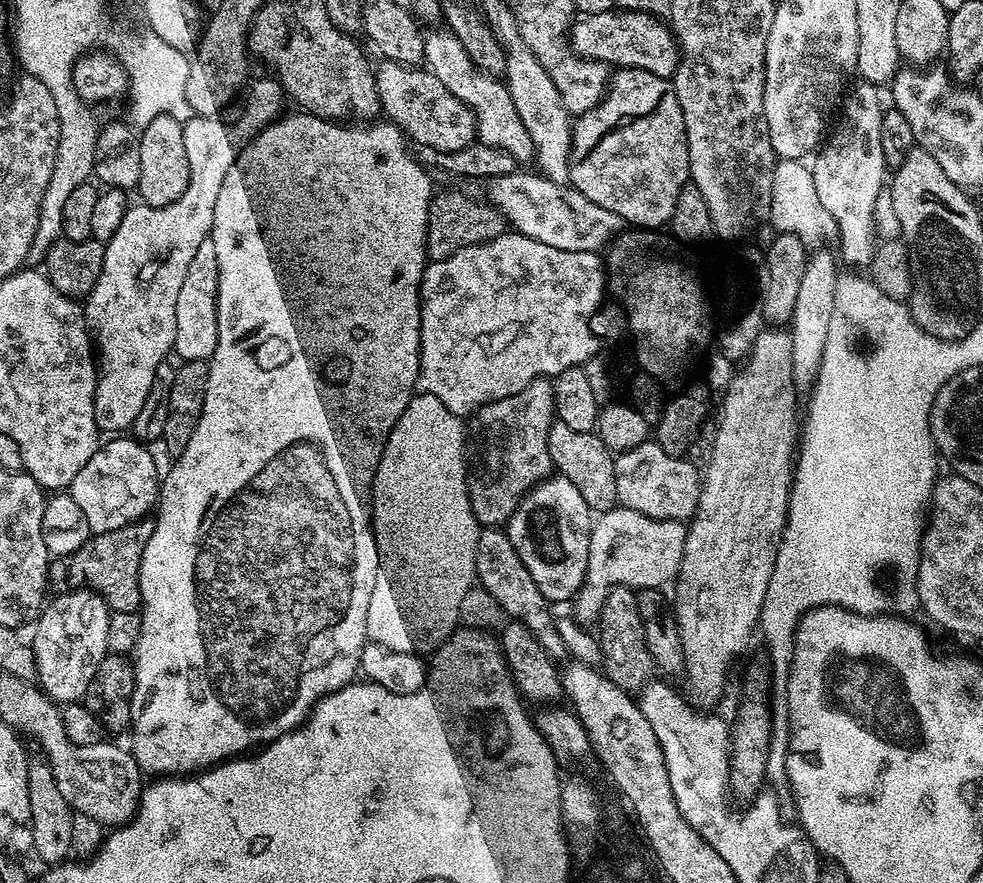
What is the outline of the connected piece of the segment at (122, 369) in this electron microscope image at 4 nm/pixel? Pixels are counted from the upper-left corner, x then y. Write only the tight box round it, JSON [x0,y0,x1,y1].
[84,117,225,434]

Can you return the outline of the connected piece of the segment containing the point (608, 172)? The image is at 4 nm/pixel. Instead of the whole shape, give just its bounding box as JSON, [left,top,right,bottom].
[574,92,690,230]

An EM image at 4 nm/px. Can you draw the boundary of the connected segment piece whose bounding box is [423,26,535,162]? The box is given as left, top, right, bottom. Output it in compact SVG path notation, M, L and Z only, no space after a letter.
M441 26L432 31L428 30L424 35L423 50L427 67L471 108L476 118L477 139L481 143L508 151L518 162L524 162L535 155L533 140L516 112L506 84L501 79L496 80L476 72L478 70L474 67L471 55L452 29Z

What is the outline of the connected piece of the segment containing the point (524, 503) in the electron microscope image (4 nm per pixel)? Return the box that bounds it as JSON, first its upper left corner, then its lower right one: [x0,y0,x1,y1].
[506,475,594,602]

